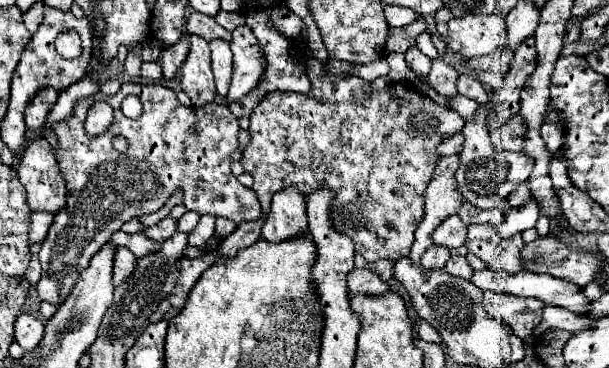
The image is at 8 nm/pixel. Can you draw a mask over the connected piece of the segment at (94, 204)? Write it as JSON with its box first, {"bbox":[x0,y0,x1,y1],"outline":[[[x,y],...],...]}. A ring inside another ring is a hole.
{"bbox":[37,82,261,304],"outline":[[[125,82],[115,96],[103,96],[101,92],[83,98],[81,102],[75,104],[75,114],[67,118],[61,124],[55,124],[53,130],[57,132],[59,138],[59,168],[61,174],[67,180],[67,204],[65,208],[55,216],[49,234],[41,246],[39,260],[43,266],[41,280],[37,282],[37,294],[41,300],[51,302],[51,304],[61,304],[69,292],[73,290],[81,270],[89,266],[89,260],[95,256],[97,250],[101,250],[113,232],[121,228],[123,222],[141,216],[145,212],[153,212],[155,206],[163,206],[163,202],[169,198],[169,194],[177,188],[185,190],[185,200],[183,205],[187,210],[193,210],[197,214],[211,214],[215,218],[223,216],[235,224],[247,222],[247,220],[259,220],[261,218],[261,206],[255,196],[255,192],[247,186],[243,186],[235,174],[231,172],[231,154],[239,148],[237,142],[237,132],[239,132],[239,122],[231,114],[227,106],[219,104],[207,104],[207,106],[183,106],[179,104],[175,92],[171,88],[165,88],[161,84],[137,84],[137,82]],[[127,94],[137,94],[143,102],[143,114],[137,120],[125,118],[121,112],[121,102],[123,96]],[[95,100],[105,100],[107,104],[117,104],[117,120],[111,124],[109,130],[97,138],[89,138],[83,130],[85,114],[89,106]],[[113,136],[125,136],[129,140],[129,150],[125,154],[117,152],[111,144]]]}

